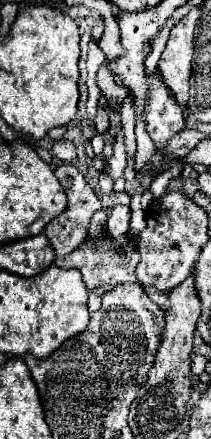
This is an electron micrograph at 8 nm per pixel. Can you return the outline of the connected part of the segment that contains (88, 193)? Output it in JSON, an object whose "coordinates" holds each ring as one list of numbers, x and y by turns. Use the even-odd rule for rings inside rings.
{"coordinates":[[61,164,61,166,57,166,57,168,55,168,55,176,57,176,57,180,61,182,61,186,65,188,65,194,67,194,67,210,47,224,45,236,47,236,49,242,53,244,55,254,57,254,59,258,63,258,63,256,71,254,71,252,81,244,81,240,85,240,87,228,89,228,89,220,91,220,91,216,93,216,97,210,101,210,101,200,97,198,97,194,95,194,93,188,89,186,89,182,83,178,83,174,81,174,73,164]]}

